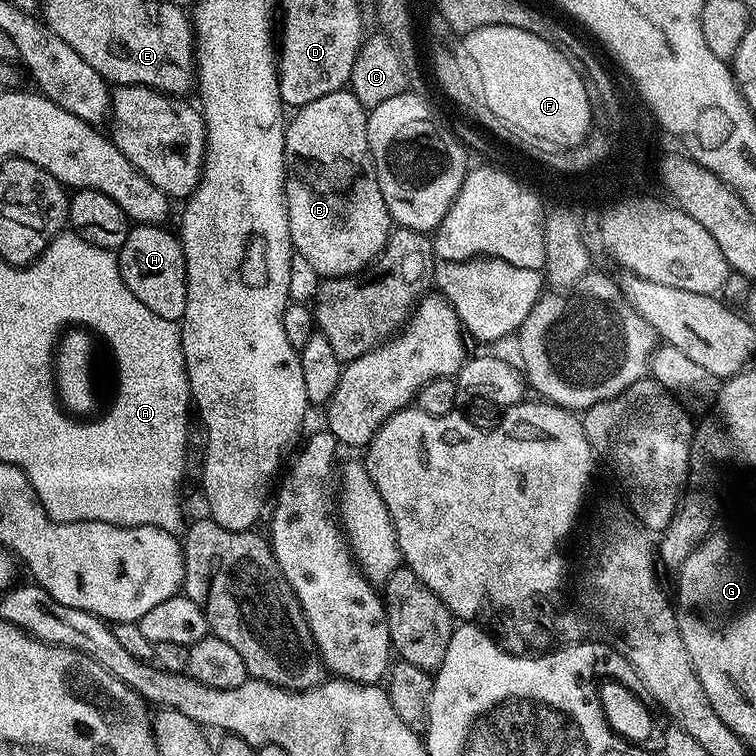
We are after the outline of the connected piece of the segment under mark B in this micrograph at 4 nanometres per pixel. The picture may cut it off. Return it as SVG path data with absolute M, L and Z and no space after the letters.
M341 90L334 94L326 94L326 98L317 98L306 106L295 109L291 113L284 129L284 197L288 203L288 221L290 222L290 238L293 249L320 275L320 278L335 278L337 276L351 276L357 272L364 271L388 244L388 238L394 228L394 221L388 212L386 202L382 198L382 190L378 186L376 167L370 154L370 142L366 138L366 126L368 125L368 112L354 98L350 90Z

